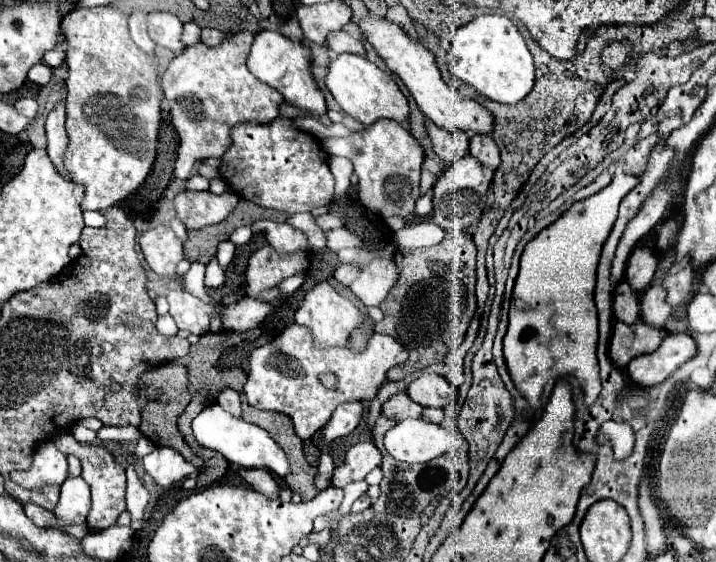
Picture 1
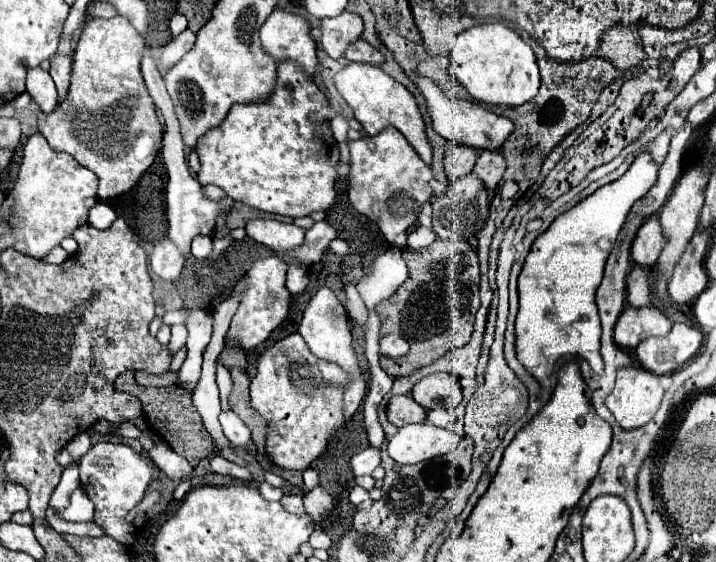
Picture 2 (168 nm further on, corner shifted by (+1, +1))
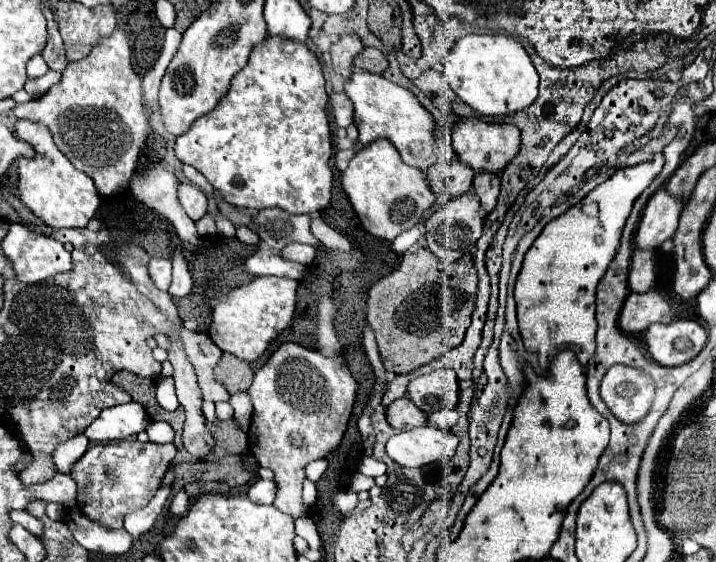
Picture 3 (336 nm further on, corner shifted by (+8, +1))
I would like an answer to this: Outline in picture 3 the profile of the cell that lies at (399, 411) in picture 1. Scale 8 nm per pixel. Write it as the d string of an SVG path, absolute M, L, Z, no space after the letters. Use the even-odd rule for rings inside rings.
M403 396L387 408L387 420L397 430L411 430L415 426L423 426L427 416L409 398Z

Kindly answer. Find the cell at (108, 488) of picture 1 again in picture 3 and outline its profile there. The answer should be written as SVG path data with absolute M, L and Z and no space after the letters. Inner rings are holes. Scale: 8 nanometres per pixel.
M119 440L109 444L91 446L71 466L71 478L79 486L77 506L79 510L107 528L123 528L123 518L129 512L143 508L155 492L161 488L161 480L175 458L175 444L155 444L139 440Z

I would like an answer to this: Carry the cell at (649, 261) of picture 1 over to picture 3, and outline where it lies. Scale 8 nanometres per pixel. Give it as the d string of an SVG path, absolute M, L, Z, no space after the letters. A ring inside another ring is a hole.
M661 186L643 210L635 244L637 248L657 248L661 242L669 240L679 224L679 214L683 210L681 196L673 196Z

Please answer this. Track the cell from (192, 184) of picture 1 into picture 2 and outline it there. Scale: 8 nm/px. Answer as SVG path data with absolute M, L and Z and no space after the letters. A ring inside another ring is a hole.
M282 62L278 64L278 88L268 102L232 106L226 120L214 128L214 132L206 132L206 136L200 138L196 146L202 164L198 182L202 186L214 184L230 198L270 214L300 218L310 216L316 210L328 210L336 200L334 166L338 162L338 146L330 130L332 118L334 112L320 88L310 78L306 78L306 74L296 64Z

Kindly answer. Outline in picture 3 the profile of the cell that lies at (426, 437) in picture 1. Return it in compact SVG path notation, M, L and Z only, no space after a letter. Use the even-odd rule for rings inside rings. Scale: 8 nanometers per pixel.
M425 424L389 438L387 454L401 466L421 468L431 462L451 458L457 444L459 438L453 432Z

